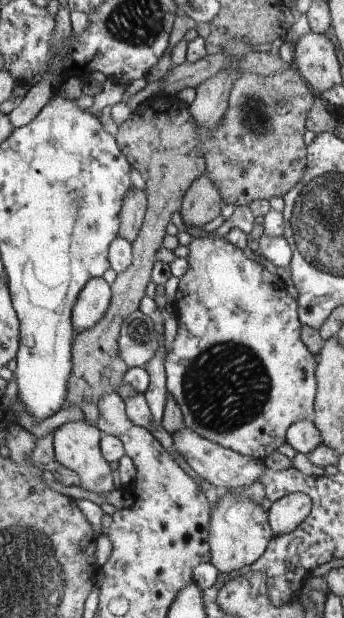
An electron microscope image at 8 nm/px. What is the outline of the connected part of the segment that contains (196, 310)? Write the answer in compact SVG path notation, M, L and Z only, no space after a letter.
M206 236L204 238L194 238L188 246L188 270L181 276L176 300L174 300L174 310L177 319L177 334L172 342L172 350L165 357L165 378L168 392L178 403L183 414L186 427L216 444L222 445L233 452L241 453L243 456L250 456L256 461L262 461L278 449L285 442L285 436L292 424L312 418L314 412L314 402L316 400L316 360L314 356L306 350L300 337L299 316L296 316L296 300L292 300L284 286L282 280L264 270L264 266L256 264L254 260L247 258L243 252L230 244L225 238L218 236Z

